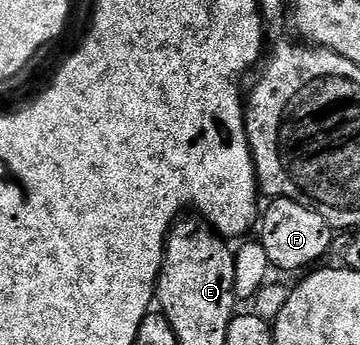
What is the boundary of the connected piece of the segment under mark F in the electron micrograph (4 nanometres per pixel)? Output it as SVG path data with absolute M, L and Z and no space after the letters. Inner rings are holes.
M278 197L269 200L267 204L268 210L265 213L263 210L258 221L258 240L262 247L266 247L266 255L270 255L273 270L296 273L299 269L307 270L320 263L315 261L320 261L327 255L334 236L334 230L328 220L318 215L318 211L314 211L311 205L303 205L301 201L294 199Z

